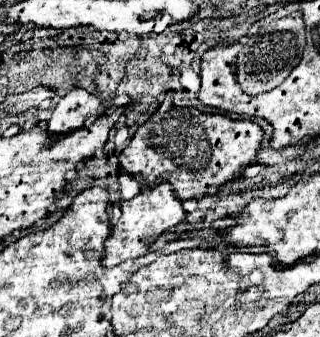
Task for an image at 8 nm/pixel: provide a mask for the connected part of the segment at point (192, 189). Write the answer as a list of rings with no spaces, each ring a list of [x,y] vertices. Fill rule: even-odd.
[[[196,108],[156,110],[120,152],[120,168],[142,186],[170,182],[178,200],[202,198],[242,174],[256,158],[262,128],[252,120],[232,120],[222,114],[204,114]]]

